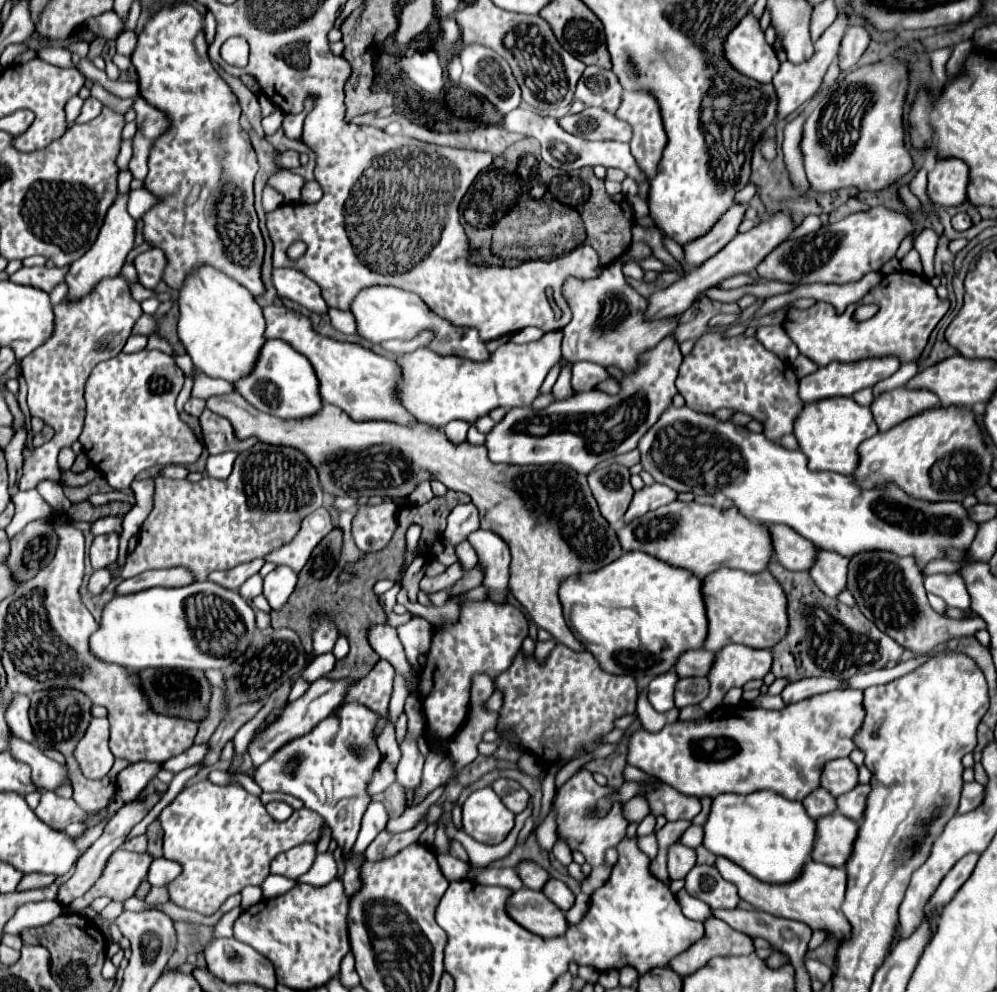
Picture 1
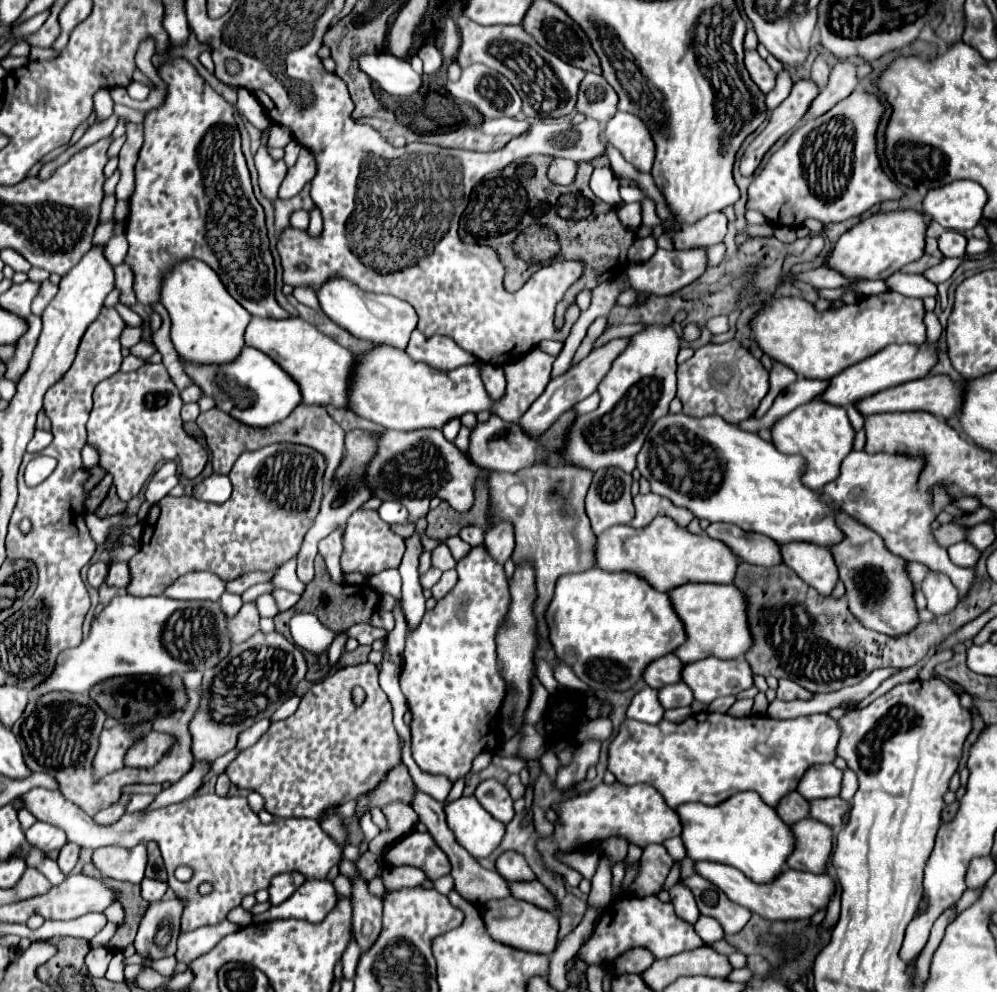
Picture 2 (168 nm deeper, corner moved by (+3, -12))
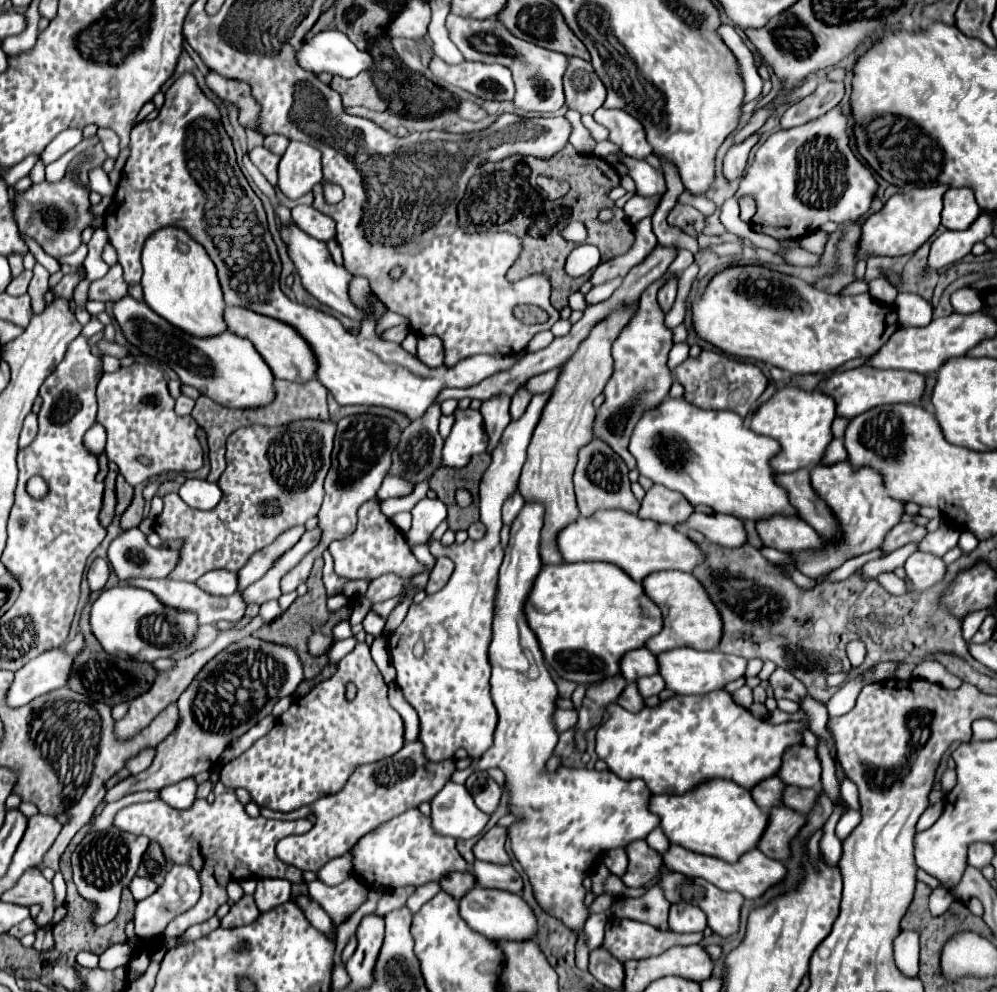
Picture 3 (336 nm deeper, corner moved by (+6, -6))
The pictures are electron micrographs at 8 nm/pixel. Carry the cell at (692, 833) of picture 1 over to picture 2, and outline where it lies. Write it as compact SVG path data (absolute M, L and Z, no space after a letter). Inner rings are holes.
M669 838L669 840L665 842L667 852L671 852L671 856L673 856L675 860L683 860L683 858L687 856L687 850L685 850L683 846L685 846L685 844L683 844L681 838Z

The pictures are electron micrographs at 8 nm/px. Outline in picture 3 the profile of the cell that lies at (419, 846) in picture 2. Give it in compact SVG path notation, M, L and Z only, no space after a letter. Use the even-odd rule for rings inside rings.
M418 808L406 810L404 814L382 824L374 832L362 836L352 848L352 874L368 888L404 888L438 882L450 872L466 872L468 864L456 850L456 840L448 836L434 836L430 818Z

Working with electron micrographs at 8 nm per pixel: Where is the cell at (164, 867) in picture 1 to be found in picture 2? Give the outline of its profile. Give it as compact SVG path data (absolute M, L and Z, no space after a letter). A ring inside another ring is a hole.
M145 878L141 882L141 896L147 900L147 902L157 902L163 898L163 894L167 892L167 882L163 880L151 880L151 878Z

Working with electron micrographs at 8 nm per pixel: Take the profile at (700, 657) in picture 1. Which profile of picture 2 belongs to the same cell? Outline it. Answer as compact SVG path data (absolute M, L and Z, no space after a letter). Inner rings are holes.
M673 654L673 656L663 656L661 660L655 660L647 670L645 670L645 682L659 690L667 684L677 684L683 680L683 668L685 664Z

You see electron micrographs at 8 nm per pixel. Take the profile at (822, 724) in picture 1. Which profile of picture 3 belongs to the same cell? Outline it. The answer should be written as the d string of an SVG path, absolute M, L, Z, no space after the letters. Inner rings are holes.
M726 688L714 690L710 694L698 696L672 696L662 700L654 708L642 708L632 714L618 704L610 704L610 718L598 726L596 732L596 754L608 764L608 768L624 780L642 778L652 794L684 794L692 786L708 778L734 780L738 786L750 790L754 782L770 778L778 772L782 752L786 746L800 744L800 730L808 728L808 722L786 722L786 724L768 724L762 718L754 718L746 708L734 704L732 694Z

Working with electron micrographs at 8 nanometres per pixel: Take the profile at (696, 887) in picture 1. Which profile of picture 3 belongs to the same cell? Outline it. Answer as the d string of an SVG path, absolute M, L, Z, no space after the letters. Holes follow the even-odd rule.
M678 872L660 874L656 886L662 888L664 898L666 898L670 904L688 902L688 904L698 906L698 908L706 914L708 926L714 930L714 934L726 938L726 936L732 936L732 934L738 930L738 924L740 924L740 906L742 906L742 902L744 902L744 898L742 898L738 892L722 892L722 890L718 890L716 886L710 886L710 882L706 882L706 880L688 878L688 876L678 874Z

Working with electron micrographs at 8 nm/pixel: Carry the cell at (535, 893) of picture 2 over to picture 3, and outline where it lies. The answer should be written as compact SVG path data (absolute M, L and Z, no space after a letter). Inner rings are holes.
M476 860L472 866L472 874L474 874L476 886L508 890L508 892L516 892L516 894L522 892L522 878L516 874L516 870L512 866L500 866L500 864Z

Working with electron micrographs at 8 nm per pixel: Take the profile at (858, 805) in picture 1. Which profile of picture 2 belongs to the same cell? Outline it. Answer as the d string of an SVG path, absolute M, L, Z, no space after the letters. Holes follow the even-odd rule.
M825 798L825 800L813 800L811 802L811 818L831 826L839 828L843 824L843 818L847 816L851 804L843 798Z

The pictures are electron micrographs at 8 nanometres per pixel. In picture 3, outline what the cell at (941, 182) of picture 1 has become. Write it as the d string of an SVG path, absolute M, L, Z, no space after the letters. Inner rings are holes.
M950 188L944 194L942 226L946 230L966 230L980 216L980 206L976 204L972 190Z

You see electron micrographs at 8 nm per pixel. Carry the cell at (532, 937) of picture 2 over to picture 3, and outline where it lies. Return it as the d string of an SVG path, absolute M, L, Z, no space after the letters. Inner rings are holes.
M472 888L460 898L460 918L478 934L494 938L532 938L534 936L534 912L530 906L512 892L490 890L490 888Z

